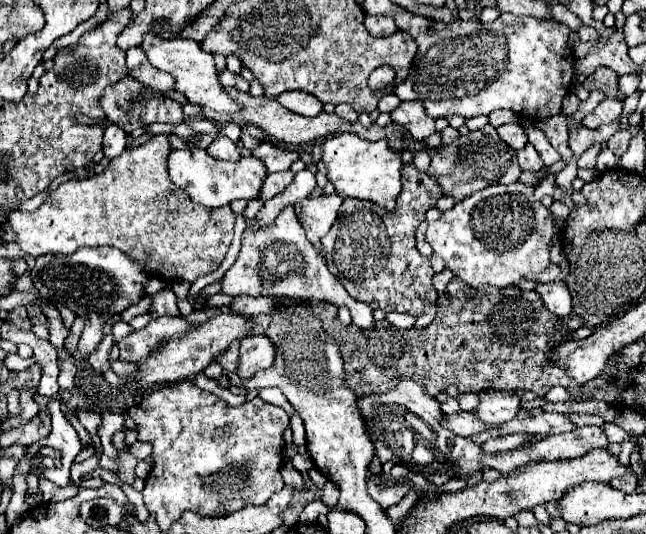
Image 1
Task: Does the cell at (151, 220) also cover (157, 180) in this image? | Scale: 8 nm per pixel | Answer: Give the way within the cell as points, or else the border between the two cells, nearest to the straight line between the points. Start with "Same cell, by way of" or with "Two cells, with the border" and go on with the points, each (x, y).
Same cell, by way of (149, 200)

